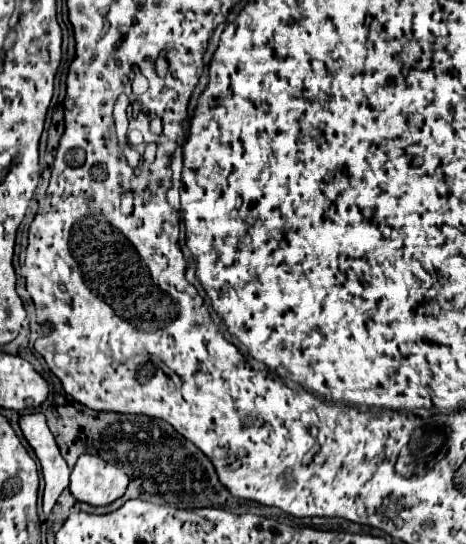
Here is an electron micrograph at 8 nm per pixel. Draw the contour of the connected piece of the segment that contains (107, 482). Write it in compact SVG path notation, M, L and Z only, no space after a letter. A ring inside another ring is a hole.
M83 454L71 472L71 494L91 506L107 506L123 496L127 488L127 474L99 456Z

